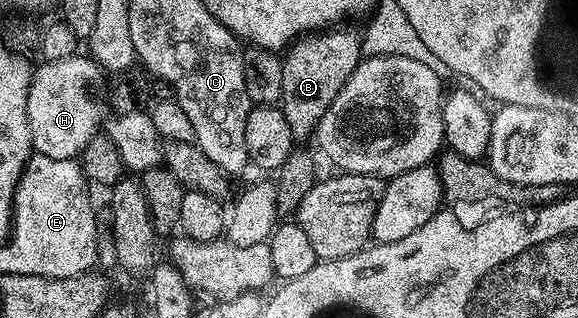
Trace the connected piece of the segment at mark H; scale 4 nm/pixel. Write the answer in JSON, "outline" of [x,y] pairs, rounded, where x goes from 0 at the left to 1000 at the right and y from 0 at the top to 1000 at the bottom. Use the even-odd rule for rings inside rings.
{"outline":[[[119,176],[95,189],[71,192],[71,208],[61,211],[52,289],[48,292],[48,387],[55,431],[55,469],[73,491],[92,494],[93,503],[130,500],[144,487],[149,453],[175,406],[173,346],[163,311],[152,299],[152,270],[159,270],[176,236],[176,217],[157,176]]]}

